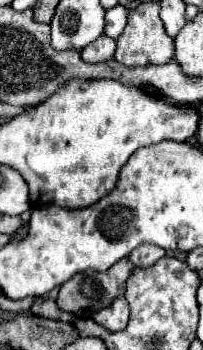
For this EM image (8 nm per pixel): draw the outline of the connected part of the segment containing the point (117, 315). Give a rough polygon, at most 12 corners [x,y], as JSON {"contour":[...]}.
{"contour":[[125,298],[93,314],[99,326],[111,332],[123,330],[129,322]]}

